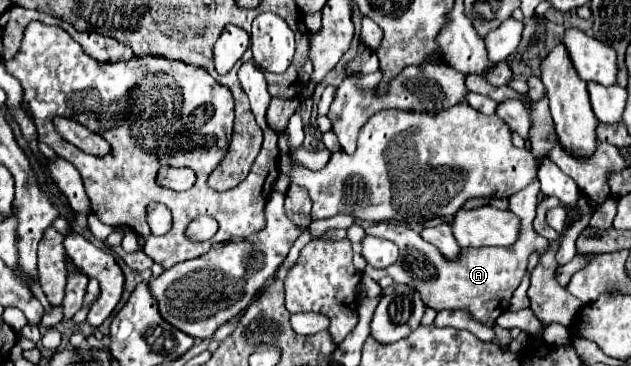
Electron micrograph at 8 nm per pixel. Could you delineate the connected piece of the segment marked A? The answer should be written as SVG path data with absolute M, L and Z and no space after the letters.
M534 179L530 185L526 185L524 189L520 189L508 199L510 211L514 211L522 219L522 235L518 237L518 243L514 243L514 247L482 247L478 251L462 251L462 259L458 259L458 263L448 263L446 259L442 259L442 253L434 245L426 243L420 237L420 233L416 233L414 229L402 223L390 223L390 221L374 223L366 229L366 235L374 235L398 243L400 257L398 263L394 263L394 267L388 269L366 267L366 275L372 277L374 281L380 281L384 275L390 275L396 283L408 283L414 289L418 289L422 299L426 299L428 307L436 311L450 309L450 307L466 307L474 315L474 319L478 319L480 323L490 323L492 327L498 315L508 311L510 297L526 273L528 257L532 253L542 255L550 247L550 243L544 237L536 235L536 231L532 229L538 191L540 191L540 183L538 179Z

